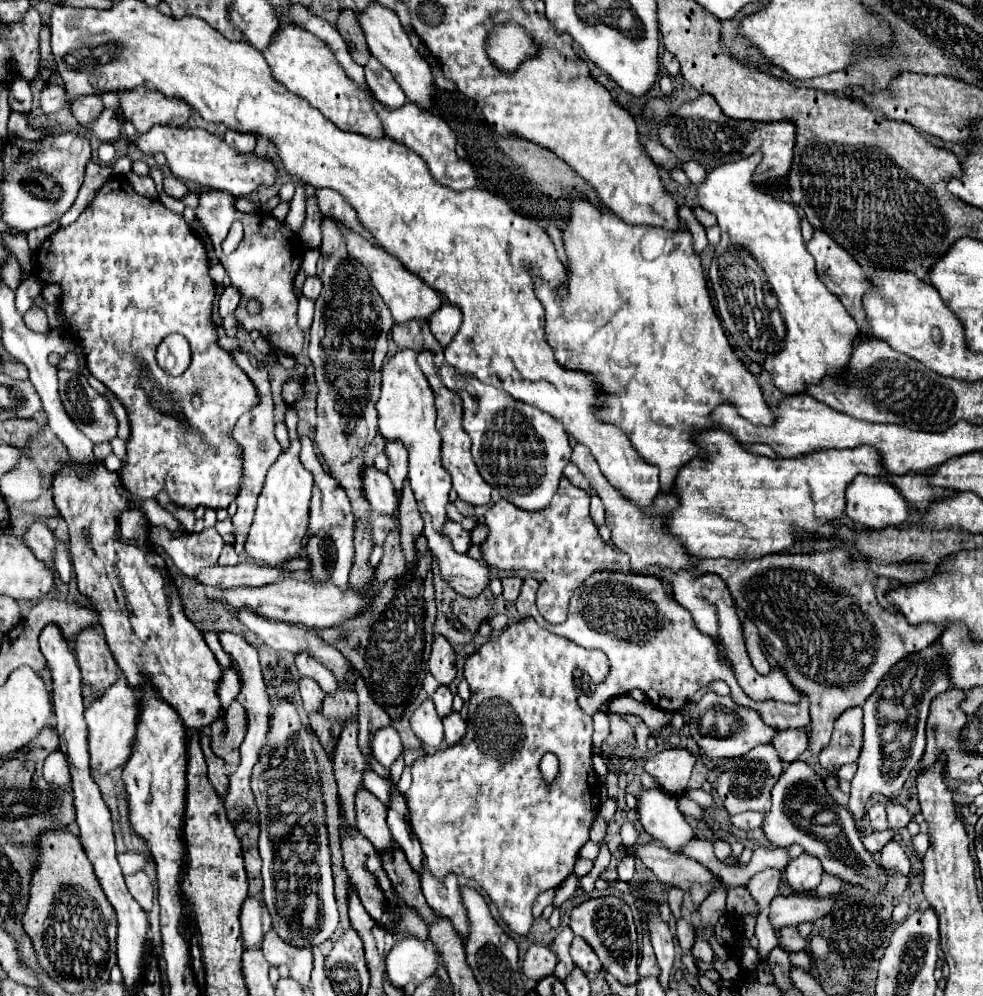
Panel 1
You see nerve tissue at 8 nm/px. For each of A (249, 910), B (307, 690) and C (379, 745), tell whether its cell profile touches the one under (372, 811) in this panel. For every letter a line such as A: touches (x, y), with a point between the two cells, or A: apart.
A: apart
B: apart
C: apart

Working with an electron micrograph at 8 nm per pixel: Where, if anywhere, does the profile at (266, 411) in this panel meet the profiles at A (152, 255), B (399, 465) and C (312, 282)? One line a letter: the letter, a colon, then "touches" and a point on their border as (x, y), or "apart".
A: touches (240, 416)
B: apart
C: apart

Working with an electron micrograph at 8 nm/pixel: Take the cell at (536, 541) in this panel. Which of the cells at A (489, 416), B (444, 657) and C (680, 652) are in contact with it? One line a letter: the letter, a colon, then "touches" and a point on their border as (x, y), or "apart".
A: touches (539, 509)
B: apart
C: touches (572, 594)

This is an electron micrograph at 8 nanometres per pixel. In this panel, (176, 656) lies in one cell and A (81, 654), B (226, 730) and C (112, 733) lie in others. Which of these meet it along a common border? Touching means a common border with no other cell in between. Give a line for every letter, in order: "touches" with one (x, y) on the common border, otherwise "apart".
A: touches (110, 649)
B: touches (217, 718)
C: touches (127, 681)

